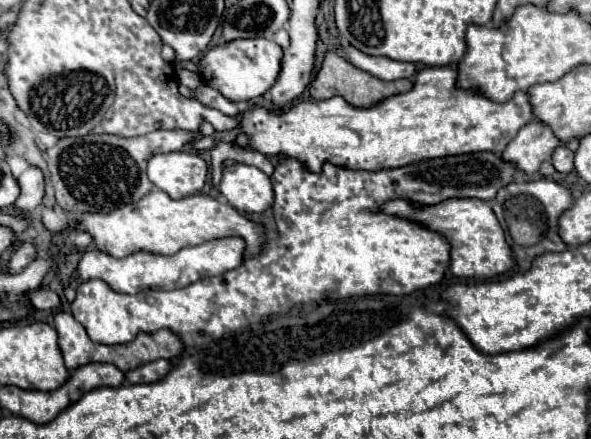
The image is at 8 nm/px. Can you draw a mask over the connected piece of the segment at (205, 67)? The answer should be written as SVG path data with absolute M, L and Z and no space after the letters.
M264 37L230 41L224 47L210 49L200 61L204 83L236 103L264 95L274 85L280 73L280 65L282 65L282 47Z

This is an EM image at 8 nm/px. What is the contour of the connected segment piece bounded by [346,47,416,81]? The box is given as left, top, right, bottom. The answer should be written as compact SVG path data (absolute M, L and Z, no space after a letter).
M348 47L346 53L348 53L348 61L352 61L352 65L356 65L358 69L368 71L374 77L384 79L384 81L414 79L414 75L416 75L414 63L400 63L400 61L394 61L388 57L372 57L354 47Z

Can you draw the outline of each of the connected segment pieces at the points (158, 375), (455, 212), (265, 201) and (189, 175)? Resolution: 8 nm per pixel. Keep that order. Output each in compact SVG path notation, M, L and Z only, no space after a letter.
M156 359L152 363L146 363L146 365L140 365L138 369L134 371L128 371L126 373L126 381L128 383L156 383L160 379L164 379L164 375L172 369L170 361L166 359Z
M396 199L396 201L388 201L382 209L384 209L384 213L418 221L418 223L442 233L444 237L448 237L448 241L452 243L450 271L456 277L474 279L474 281L488 281L488 279L494 279L506 271L510 271L516 265L512 249L506 243L504 229L500 227L500 221L496 219L490 203L486 203L486 201L448 199L448 201L438 203L434 207L414 207L412 203L408 203L404 199Z
M242 163L224 169L218 189L228 203L242 213L262 213L274 201L270 177L256 167Z
M188 151L160 153L152 155L148 161L150 181L172 199L182 199L200 191L206 183L206 175L206 161L200 155Z

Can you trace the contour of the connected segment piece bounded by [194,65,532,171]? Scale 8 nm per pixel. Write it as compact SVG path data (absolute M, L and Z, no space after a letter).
M424 67L418 71L412 91L394 95L390 99L384 99L376 107L370 109L358 109L348 105L342 97L332 97L326 101L298 101L290 105L286 111L270 113L262 107L254 107L252 111L242 113L242 121L236 131L230 133L216 133L214 137L200 137L194 141L194 147L198 151L212 149L216 139L222 141L234 141L236 133L246 133L250 139L250 147L254 151L260 151L264 155L286 155L296 157L306 163L310 171L320 171L324 161L330 161L334 165L342 165L348 169L368 169L376 171L382 167L402 167L408 163L416 163L422 159L434 159L434 157L448 157L448 155L462 155L462 153L474 153L474 151L492 151L502 153L504 147L518 135L520 127L532 121L532 105L528 103L528 93L518 91L510 101L496 103L488 97L484 97L476 89L462 89L458 85L458 67Z

